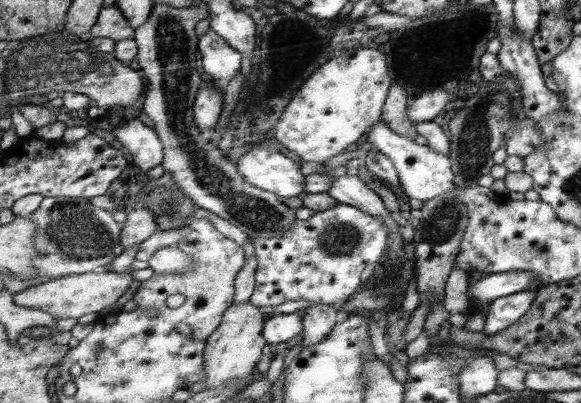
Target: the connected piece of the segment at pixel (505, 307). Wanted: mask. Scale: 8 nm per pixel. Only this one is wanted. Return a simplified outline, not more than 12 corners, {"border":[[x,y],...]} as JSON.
{"border":[[527,289],[493,300],[483,332],[493,335],[523,319],[535,299]]}

